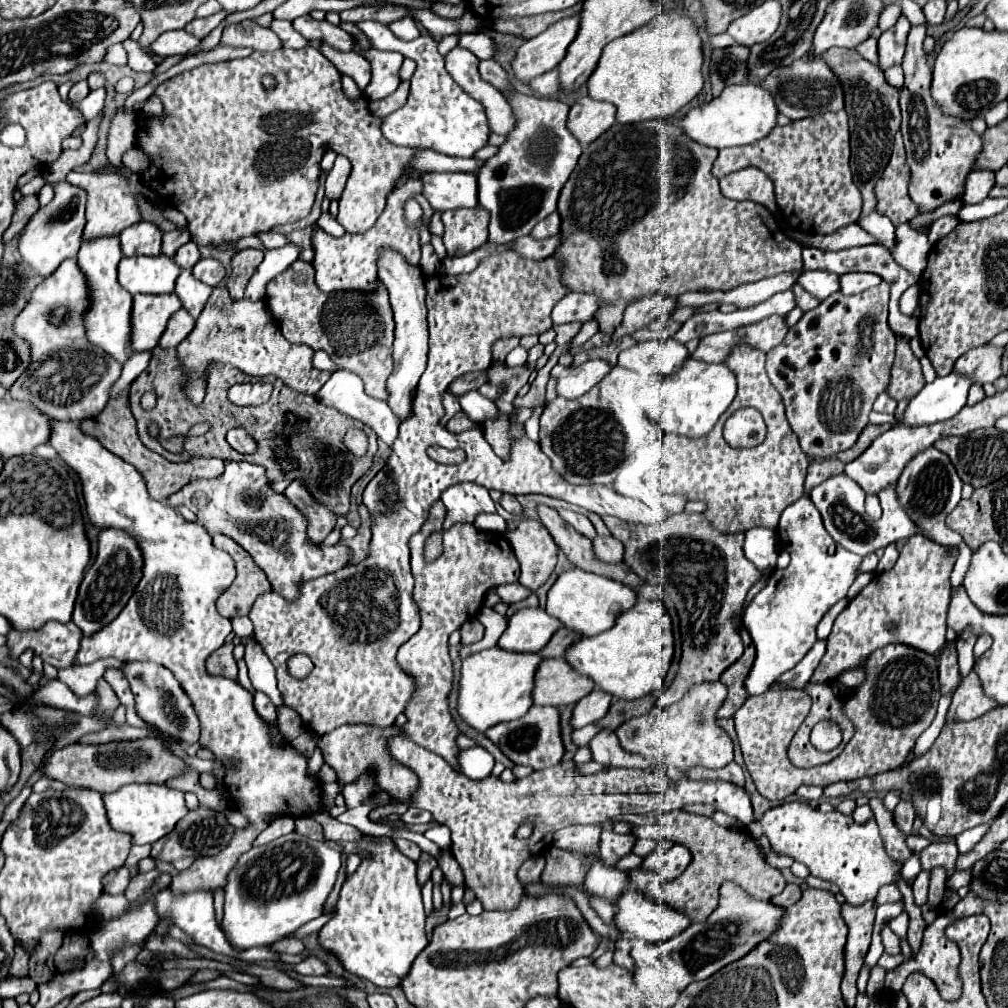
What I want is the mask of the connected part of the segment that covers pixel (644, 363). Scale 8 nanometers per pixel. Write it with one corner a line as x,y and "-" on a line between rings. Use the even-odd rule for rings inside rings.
675,339
663,341
643,341
635,343
633,347
625,349
619,355
619,367
631,369
635,373
651,375
671,375
675,373
683,361
689,357
685,345
677,343

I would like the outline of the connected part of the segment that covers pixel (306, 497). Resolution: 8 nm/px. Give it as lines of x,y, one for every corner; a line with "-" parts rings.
293,481
285,495
299,507
299,511
309,519
309,539
313,543
321,543
333,529
337,523
337,515
331,513
331,509
319,505
311,493
307,493
307,487
303,485
303,481

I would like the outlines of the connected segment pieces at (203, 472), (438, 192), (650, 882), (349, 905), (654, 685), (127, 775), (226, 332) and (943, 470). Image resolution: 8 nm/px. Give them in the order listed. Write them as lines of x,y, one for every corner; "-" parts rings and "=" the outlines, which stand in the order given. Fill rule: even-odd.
130,385
127,386
117,399
110,400
105,409
96,419
85,419
81,423
81,431
95,437
105,449
109,449
111,453
115,453
117,457
129,461
147,481
147,489
149,495
157,501
165,501
169,495
177,493
181,487
185,487
189,481
199,479
199,477
219,477
223,473
223,461
217,457
191,457
191,461
183,461
183,463
171,463
165,457
153,453
151,449
147,449
137,432
137,423
135,417
131,413
129,402
=
427,173
423,175
423,195
433,211
447,211
457,207
475,207
475,173
=
681,809
662,814
653,813
653,815
655,823
635,825
632,833
637,838
649,838
656,842
668,839
677,845
685,845
691,851
691,863
681,877
669,882
661,882
656,872
633,869
629,871
631,887
656,902
664,902
677,911
683,911
685,915
691,917
693,923
705,921
705,917
709,917
715,911
719,903
719,885
725,879
739,883
747,893
751,893
755,899
761,901
769,901
771,897
779,895
787,885
781,871
771,867
765,861
765,857
759,853
759,849
755,849
755,839
745,827
743,829
721,827
709,817
695,817
=
325,815
321,827
327,839
355,841
359,847
371,851
375,859
363,859
357,873
347,877
337,901
337,915
319,931
319,943
333,951
349,973
355,973
381,989
399,987
403,977
411,971
415,957
427,945
421,887
415,879
417,865
391,843
367,845
357,841
361,833
333,817
=
639,601
627,613
621,613
615,627
605,633
583,637
567,649
567,663
595,681
595,685
619,699
639,699
663,687
675,653
671,617
661,601
=
143,737
135,741
111,741
105,745
81,745
73,743
63,749
55,749
49,753
49,759
43,763
43,775
49,779
63,781
75,789
95,789
97,793
113,793
115,789
127,785
127,783
167,783
173,777
179,777
187,771
187,763
181,761
177,755
173,755
161,739
155,737
=
215,287
207,307
197,319
195,329
189,333
189,337
179,343
177,355
183,361
183,367
189,371
189,399
194,405
203,401
205,391
205,371
209,363
231,363
243,373
249,375
275,375
285,385
293,387
299,393
317,395
319,389
327,383
327,377
331,377
329,371
317,371
313,367
313,349
307,345
293,345
285,341
281,335
281,329
277,321
271,317
271,311
267,309
265,301
231,301
227,287
=
935,447
923,449
921,453
917,453
903,469
901,473
901,483
897,485
897,493
901,499
901,505
907,509
907,513
913,517
913,521
927,533
931,533
931,537
943,545
953,545
959,547
959,557
957,563
953,567
951,573
951,587
957,589
959,585
963,585
963,577
967,573
967,565
971,563
971,549
965,545
963,537
959,537
959,533
951,531
945,525
945,517
957,507
957,503
961,501
961,479
955,471
955,467
951,465
949,457
945,453
941,453

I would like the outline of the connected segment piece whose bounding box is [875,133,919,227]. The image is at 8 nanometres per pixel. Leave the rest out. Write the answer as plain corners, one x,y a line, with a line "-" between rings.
895,133
895,147
891,153
891,161
875,185
877,209
883,215
887,215
895,227
919,215
919,207
911,201
907,187
909,187
909,167
905,163
903,139
901,133

